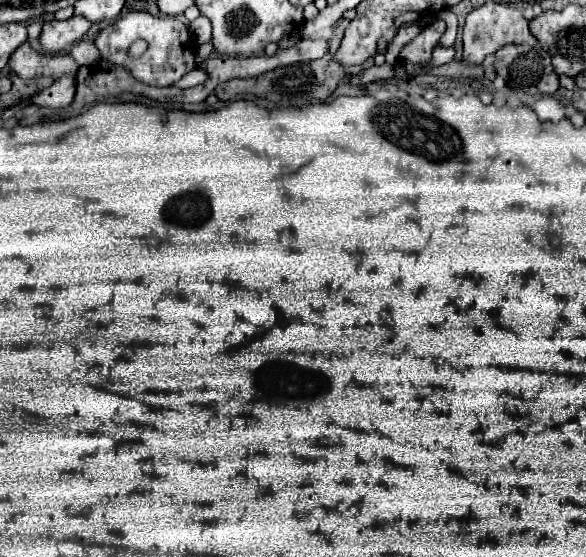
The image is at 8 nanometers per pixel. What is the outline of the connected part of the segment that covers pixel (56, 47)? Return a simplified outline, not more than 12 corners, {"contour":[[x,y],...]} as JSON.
{"contour":[[84,17],[42,25],[40,45],[60,53],[90,29]]}

